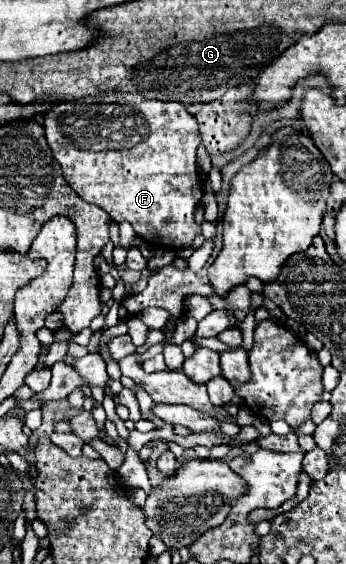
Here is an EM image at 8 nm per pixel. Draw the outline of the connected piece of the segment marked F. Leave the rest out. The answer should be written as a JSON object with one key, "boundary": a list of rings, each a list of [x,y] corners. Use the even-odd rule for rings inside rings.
{"boundary":[[[120,93],[116,95],[116,103],[98,103],[98,99],[78,99],[74,103],[66,101],[66,103],[56,103],[50,113],[46,113],[44,119],[44,129],[46,129],[46,139],[48,145],[52,147],[52,155],[58,159],[58,163],[62,165],[64,171],[64,179],[68,181],[68,185],[84,199],[90,201],[92,205],[98,205],[100,209],[106,209],[106,213],[116,221],[128,221],[132,223],[134,231],[138,237],[144,237],[146,243],[150,245],[160,245],[160,247],[172,247],[172,249],[182,249],[188,247],[192,243],[192,239],[196,235],[202,233],[200,225],[194,219],[196,213],[196,205],[200,203],[202,195],[200,195],[200,175],[196,171],[196,149],[200,145],[202,139],[198,139],[198,123],[196,119],[186,111],[186,107],[182,103],[164,103],[164,101],[156,101],[156,99],[146,99],[142,95],[132,95],[132,93]]]}

